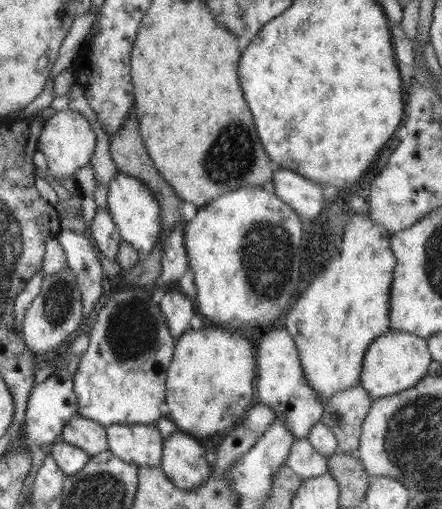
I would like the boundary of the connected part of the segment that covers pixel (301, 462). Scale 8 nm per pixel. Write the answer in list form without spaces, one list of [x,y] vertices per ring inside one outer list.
[[[307,438],[295,439],[284,464],[302,480],[321,476],[328,468],[327,457],[314,450]]]

